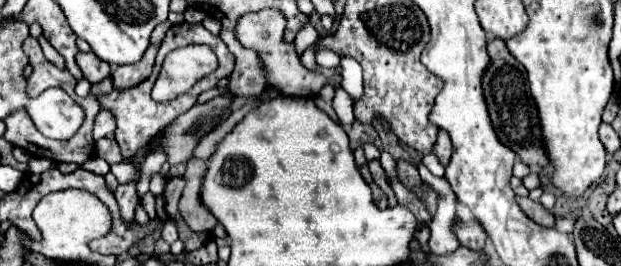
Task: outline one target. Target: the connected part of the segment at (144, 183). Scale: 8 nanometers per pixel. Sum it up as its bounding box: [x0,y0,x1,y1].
[137,152,165,196]

